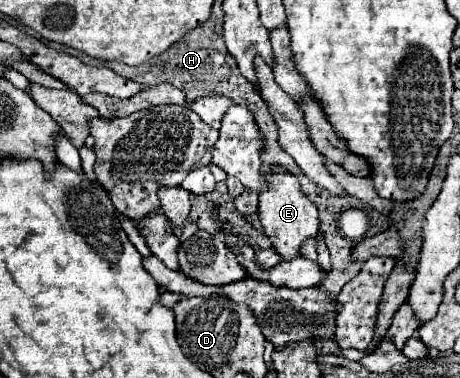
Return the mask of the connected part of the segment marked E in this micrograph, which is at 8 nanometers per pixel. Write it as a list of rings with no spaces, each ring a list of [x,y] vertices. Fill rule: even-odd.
[[[274,168],[268,174],[268,190],[264,190],[258,200],[260,200],[258,218],[262,222],[264,234],[272,242],[272,248],[278,252],[282,260],[300,256],[300,246],[306,240],[318,236],[320,220],[318,220],[318,208],[308,200],[308,196],[302,194],[298,180],[292,174]]]

